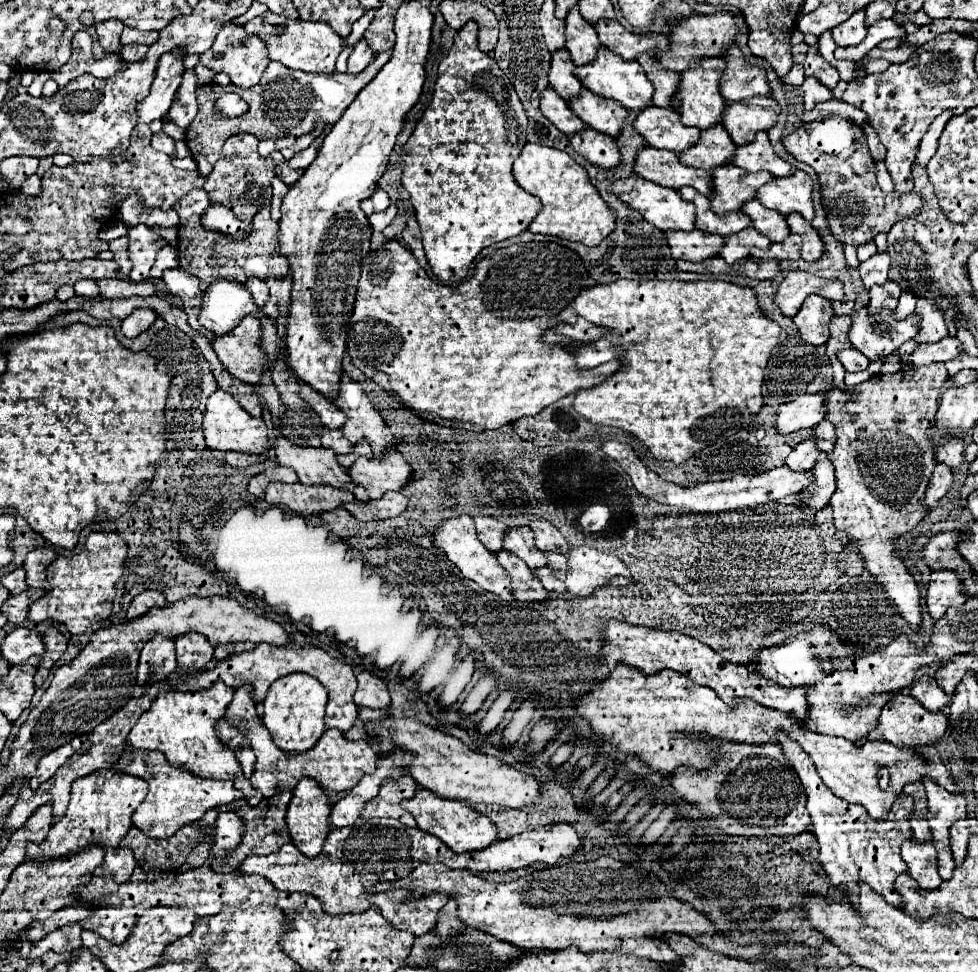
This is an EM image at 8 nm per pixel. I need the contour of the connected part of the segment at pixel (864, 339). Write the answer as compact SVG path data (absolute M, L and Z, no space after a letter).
M868 306L854 310L850 342L870 360L892 354L902 342L914 338L920 330L920 318L916 312L900 320L896 310L882 310L880 314L870 314Z

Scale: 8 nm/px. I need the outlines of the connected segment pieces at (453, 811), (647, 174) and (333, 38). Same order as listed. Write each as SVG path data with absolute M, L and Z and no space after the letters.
M418 788L414 798L408 798L402 802L402 808L406 808L418 822L418 828L438 836L444 844L448 844L448 848L452 848L454 852L468 852L468 850L480 850L490 846L492 842L496 842L498 838L498 826L486 816L476 812L474 808L470 808L464 802L458 800L446 800L446 798L438 798L436 794L432 794L432 790L424 790Z
M652 146L642 148L636 156L634 170L640 178L658 182L660 186L670 186L670 188L692 186L704 196L714 196L712 176L704 170L684 166L680 158L670 150L658 150Z
M266 12L248 22L248 34L258 34L268 46L268 58L276 60L288 68L304 70L304 72L324 72L332 74L338 54L342 52L344 40L324 22L304 22L304 20L290 20L284 16L276 16Z

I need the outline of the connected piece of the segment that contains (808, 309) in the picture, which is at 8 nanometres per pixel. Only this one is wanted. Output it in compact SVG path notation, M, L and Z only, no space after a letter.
M812 294L810 298L806 298L800 312L794 316L794 324L798 326L802 340L812 346L826 344L830 338L828 324L832 320L832 314L834 314L834 308L830 300L820 298L818 294Z

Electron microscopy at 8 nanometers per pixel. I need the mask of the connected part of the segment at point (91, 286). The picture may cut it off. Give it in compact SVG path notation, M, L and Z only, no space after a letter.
M80 280L74 284L74 290L78 296L98 296L96 280Z

